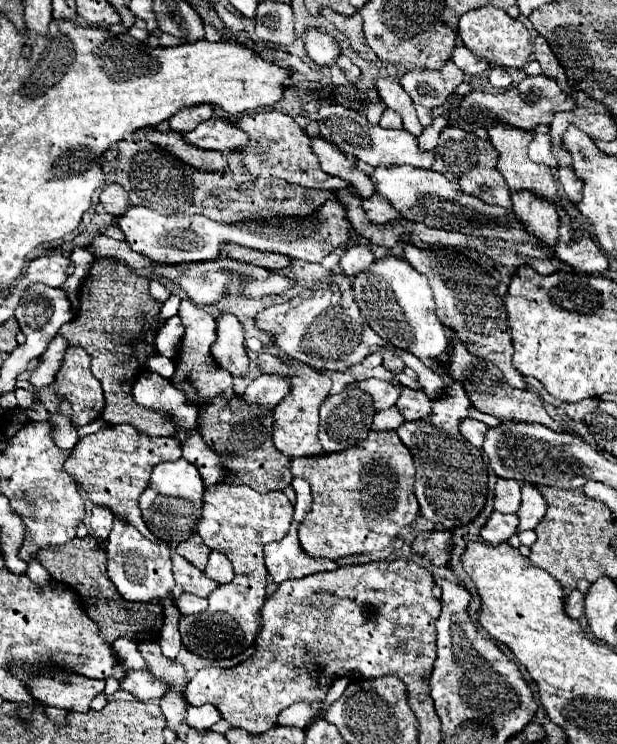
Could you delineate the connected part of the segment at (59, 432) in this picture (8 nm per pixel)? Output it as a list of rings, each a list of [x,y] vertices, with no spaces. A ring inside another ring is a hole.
[[[61,402],[61,410],[57,416],[49,416],[49,422],[53,426],[53,438],[55,438],[55,444],[57,446],[63,446],[63,448],[69,448],[69,446],[75,446],[77,444],[77,430],[73,428],[73,424],[69,422],[71,414],[71,408],[67,402]]]

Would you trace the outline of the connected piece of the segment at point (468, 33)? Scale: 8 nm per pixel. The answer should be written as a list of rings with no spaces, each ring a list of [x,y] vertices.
[[[483,6],[463,14],[459,20],[459,36],[473,54],[483,58],[491,66],[523,68],[529,62],[529,56],[533,52],[529,30],[519,20],[507,16],[505,10],[499,10],[493,6]]]

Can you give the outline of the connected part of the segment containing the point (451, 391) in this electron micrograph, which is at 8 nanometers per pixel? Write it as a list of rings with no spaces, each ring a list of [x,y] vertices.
[[[447,380],[445,392],[431,400],[431,406],[433,412],[425,420],[403,422],[397,434],[415,460],[415,496],[421,514],[443,528],[455,528],[467,524],[481,512],[487,496],[487,470],[481,452],[459,432],[459,422],[467,418],[467,408],[471,406],[463,382]]]

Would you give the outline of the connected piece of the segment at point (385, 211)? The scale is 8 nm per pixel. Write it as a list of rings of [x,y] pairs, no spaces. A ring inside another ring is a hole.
[[[373,194],[371,198],[363,200],[363,210],[367,214],[367,218],[373,222],[373,224],[387,224],[391,220],[397,218],[397,212],[391,208],[389,202],[385,202],[385,198],[381,198],[379,194]]]

